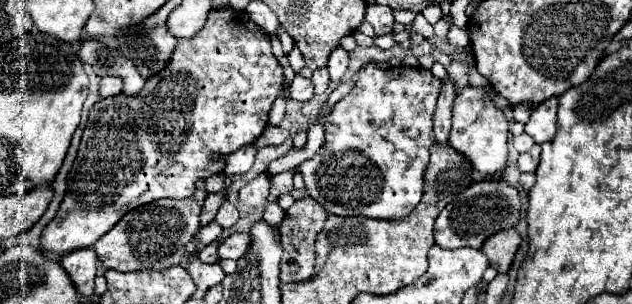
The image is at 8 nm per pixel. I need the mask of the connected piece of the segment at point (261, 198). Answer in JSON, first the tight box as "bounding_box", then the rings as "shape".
{"bounding_box":[238,173,270,207],"shape":[[[260,173],[258,177],[254,177],[246,187],[240,189],[238,199],[250,207],[260,207],[266,205],[270,193],[270,175],[268,173]]]}

